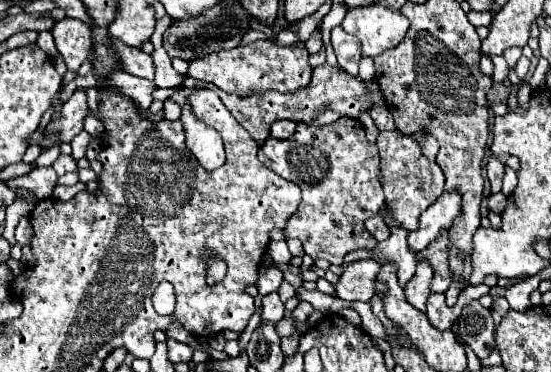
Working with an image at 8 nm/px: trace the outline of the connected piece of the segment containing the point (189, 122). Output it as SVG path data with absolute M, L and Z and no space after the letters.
M191 79L191 83L187 83L187 81L183 81L183 83L185 83L185 87L181 87L181 89L175 87L175 95L171 99L181 105L181 123L185 129L185 145L197 157L197 161L203 169L213 171L225 163L223 141L217 139L217 131L213 131L211 127L207 127L199 119L195 119L195 115L191 113L191 107L187 105L187 91L191 87L195 87L195 83L203 83L203 81Z

